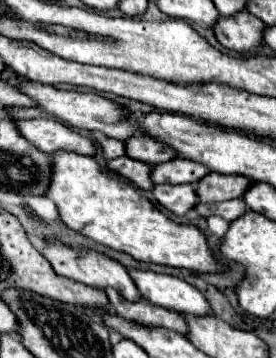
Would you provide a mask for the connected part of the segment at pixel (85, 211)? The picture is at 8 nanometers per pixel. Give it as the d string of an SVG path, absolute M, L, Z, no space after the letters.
M58 152L52 156L52 166L52 184L46 196L54 200L62 222L72 230L98 244L126 252L140 262L196 270L198 274L226 272L226 266L220 264L208 248L206 236L200 228L170 220L132 182L106 174L96 158Z

